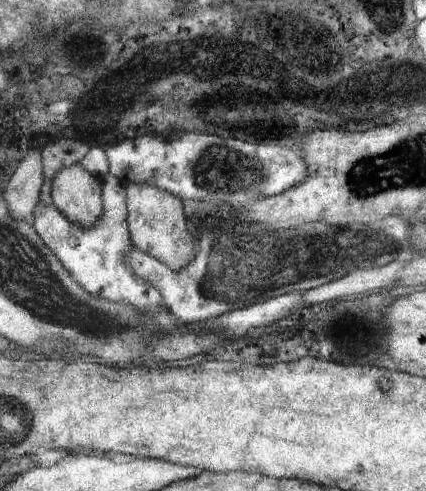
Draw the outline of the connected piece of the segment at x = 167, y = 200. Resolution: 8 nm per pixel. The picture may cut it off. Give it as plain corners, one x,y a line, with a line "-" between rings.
126,182
126,188
128,234
132,246
162,262
172,272
185,269
192,262
196,250
180,198
144,183

